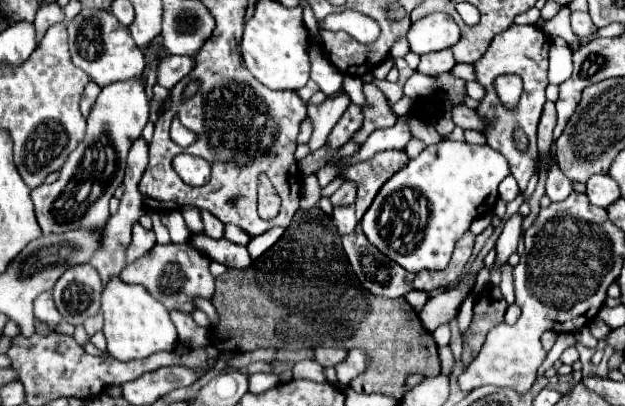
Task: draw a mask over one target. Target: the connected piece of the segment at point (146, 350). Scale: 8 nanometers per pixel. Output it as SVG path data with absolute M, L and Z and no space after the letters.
M111 277L103 289L101 313L105 317L103 333L107 339L107 353L119 361L143 359L157 351L171 351L177 347L177 331L169 319L169 311L151 297L151 293L141 285L131 285L121 281L121 277Z

